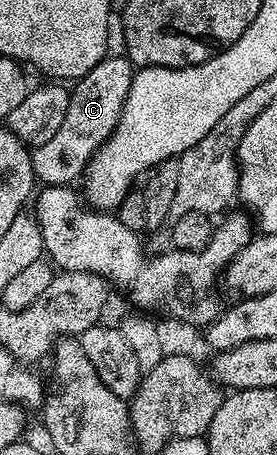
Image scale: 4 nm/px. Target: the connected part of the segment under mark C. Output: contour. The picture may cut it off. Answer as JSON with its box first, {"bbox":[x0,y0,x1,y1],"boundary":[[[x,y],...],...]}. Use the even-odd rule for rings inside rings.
{"bbox":[32,55,135,185],"boundary":[[[107,55],[87,75],[76,78],[69,94],[67,115],[59,131],[47,143],[32,150],[33,170],[38,182],[46,185],[68,185],[84,174],[89,161],[103,147],[103,143],[115,131],[123,103],[127,103],[127,91],[131,91],[135,66],[124,55]]]}

